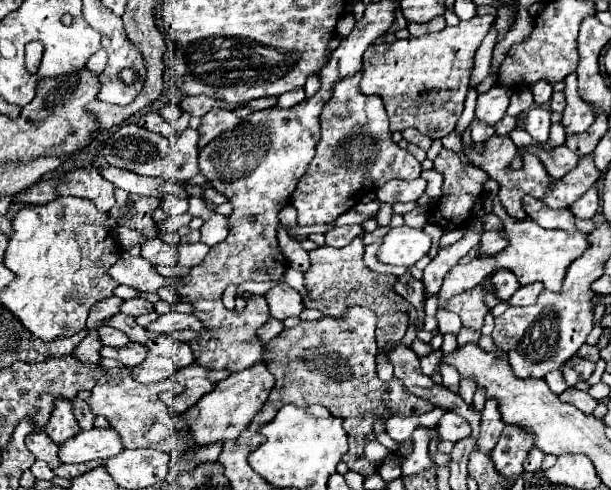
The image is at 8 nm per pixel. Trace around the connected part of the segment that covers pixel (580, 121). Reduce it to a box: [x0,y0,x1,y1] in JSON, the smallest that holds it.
[562,72,594,136]

